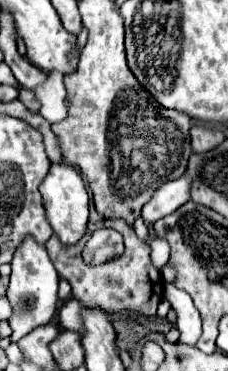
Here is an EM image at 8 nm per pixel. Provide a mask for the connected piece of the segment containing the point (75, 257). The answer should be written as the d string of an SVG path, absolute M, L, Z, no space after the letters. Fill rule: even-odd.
M109 219L109 221L101 221L101 223L89 223L89 229L85 233L85 237L77 243L77 245L63 245L55 235L45 243L47 253L55 265L55 269L59 271L59 275L63 279L67 279L73 287L73 297L87 309L101 309L105 313L119 313L119 311L137 311L143 317L153 317L157 311L159 301L163 299L163 277L161 273L153 267L151 259L149 259L149 245L139 241L139 237L135 235L135 231L119 219ZM95 227L111 227L115 231L119 231L125 239L125 253L119 259L113 259L101 267L89 267L85 265L81 251L87 243L87 239L91 237L91 233L95 231Z

